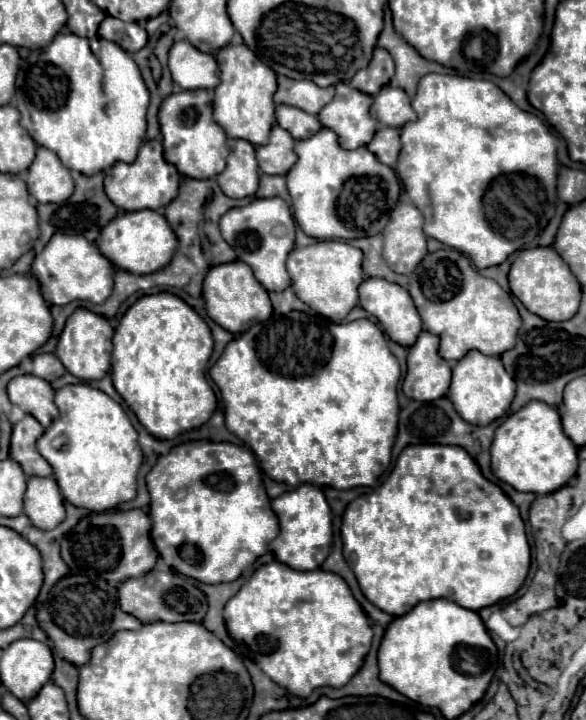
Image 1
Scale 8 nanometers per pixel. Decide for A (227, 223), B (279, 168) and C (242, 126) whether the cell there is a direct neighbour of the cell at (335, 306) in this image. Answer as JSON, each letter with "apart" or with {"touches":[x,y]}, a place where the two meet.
{"A":{"touches":[286,266]},"B":"apart","C":"apart"}

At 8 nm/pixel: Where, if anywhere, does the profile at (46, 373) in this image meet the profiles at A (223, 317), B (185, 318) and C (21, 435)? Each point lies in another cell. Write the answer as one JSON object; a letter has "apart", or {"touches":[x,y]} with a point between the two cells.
{"A":"apart","B":"apart","C":"apart"}

